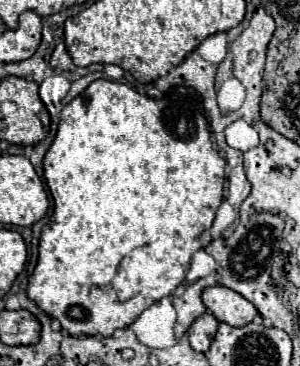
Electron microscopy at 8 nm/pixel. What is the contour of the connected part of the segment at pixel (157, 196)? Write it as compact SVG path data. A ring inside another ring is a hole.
M96 79L92 81L84 93L80 93L76 99L72 99L60 113L60 125L54 143L50 145L46 153L46 183L54 199L54 215L44 225L40 247L38 247L38 265L28 281L28 297L44 309L50 317L58 319L62 323L62 329L70 335L104 335L110 337L116 329L128 327L146 307L160 301L166 295L172 295L174 289L184 281L188 269L190 269L190 257L194 251L206 247L210 237L210 227L216 215L218 205L224 199L224 183L226 183L226 161L222 159L220 151L210 139L208 121L204 117L204 111L196 107L196 95L188 87L178 87L168 93L168 97L152 99L146 95L140 95L138 91L130 89L124 83L108 81L108 79Z

